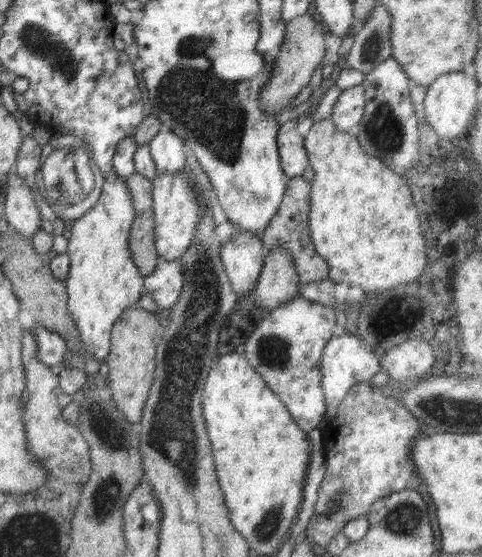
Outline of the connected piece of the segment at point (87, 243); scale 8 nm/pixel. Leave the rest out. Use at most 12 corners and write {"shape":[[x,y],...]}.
{"shape":[[106,176],[71,223],[69,314],[85,369],[144,293],[128,244],[138,212],[125,178]]}

